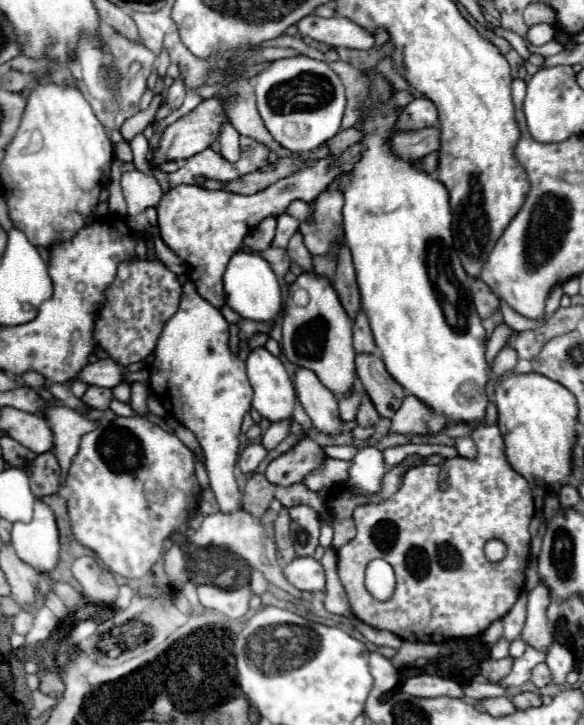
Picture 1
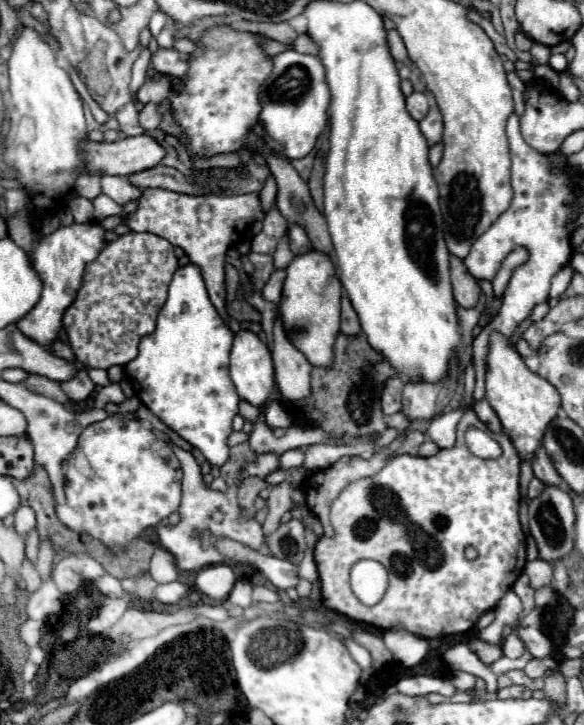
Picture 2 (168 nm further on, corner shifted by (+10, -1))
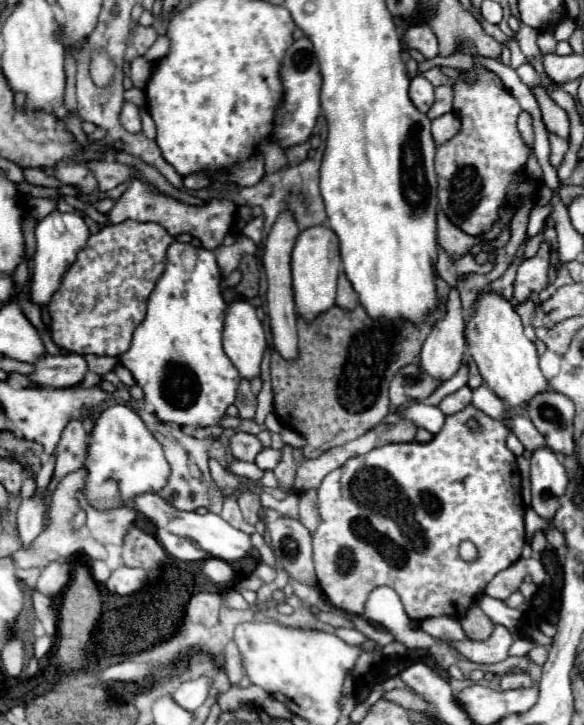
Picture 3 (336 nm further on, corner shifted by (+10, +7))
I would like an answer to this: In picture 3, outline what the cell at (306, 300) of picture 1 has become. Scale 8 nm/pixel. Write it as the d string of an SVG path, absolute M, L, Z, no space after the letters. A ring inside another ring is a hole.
M311 226L297 236L293 248L293 292L297 314L305 320L313 320L317 314L329 310L335 304L335 286L341 270L339 238L327 226Z

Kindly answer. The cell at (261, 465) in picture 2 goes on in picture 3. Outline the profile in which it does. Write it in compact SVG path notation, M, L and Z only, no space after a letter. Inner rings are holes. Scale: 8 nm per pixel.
M235 432L229 440L229 448L231 448L233 458L243 460L243 462L253 462L255 456L263 450L259 438L247 432Z

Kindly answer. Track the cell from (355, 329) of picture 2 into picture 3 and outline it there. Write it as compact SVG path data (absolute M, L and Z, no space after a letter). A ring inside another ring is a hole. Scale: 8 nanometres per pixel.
M343 272L339 274L339 280L337 280L337 300L335 302L337 302L337 306L347 308L347 310L355 308L355 304L357 304L357 294L355 294L349 278Z

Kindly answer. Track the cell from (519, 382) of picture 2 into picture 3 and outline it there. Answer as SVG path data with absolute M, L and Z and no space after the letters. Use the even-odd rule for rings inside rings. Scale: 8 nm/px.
M481 292L477 296L473 316L465 326L465 340L485 384L509 406L523 406L535 394L549 388L543 372L539 370L535 344L523 334L523 324L513 304L499 294Z

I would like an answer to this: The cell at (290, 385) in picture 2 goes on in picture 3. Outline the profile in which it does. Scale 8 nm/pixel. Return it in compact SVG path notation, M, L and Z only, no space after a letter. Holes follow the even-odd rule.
M283 210L279 218L275 220L267 240L265 240L265 254L263 254L263 268L267 276L267 308L269 308L269 320L271 320L271 332L273 332L273 344L275 350L287 358L293 360L297 356L297 312L293 302L293 286L291 286L291 252L293 244L299 236L297 222L289 210Z

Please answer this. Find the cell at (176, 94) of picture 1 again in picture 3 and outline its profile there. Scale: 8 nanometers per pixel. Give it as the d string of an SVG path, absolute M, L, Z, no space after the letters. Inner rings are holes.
M125 102L125 104L121 106L119 122L121 122L121 126L123 126L129 134L137 134L137 132L141 132L139 110L137 110L137 106L135 106L135 104L131 104L131 102Z

